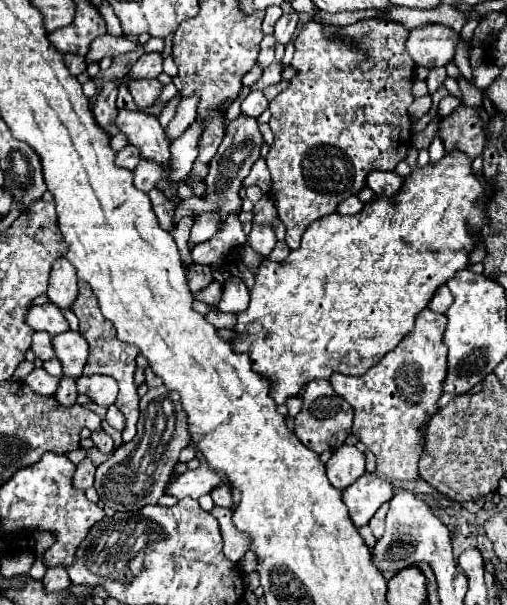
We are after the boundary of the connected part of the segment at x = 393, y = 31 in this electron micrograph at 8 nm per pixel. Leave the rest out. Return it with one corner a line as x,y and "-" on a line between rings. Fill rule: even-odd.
361,19
353,25
345,25
345,27
337,27
337,35
341,39
329,39
325,33
325,25
319,23
319,21
309,21
305,23
305,27
299,31
297,39
295,39
295,55
293,55
293,61
291,61
291,67
297,71
295,77
291,79
289,87
285,91
281,91
271,103
269,103
269,111
271,111
271,131
275,133
275,143
273,147
269,149
269,155
265,157
267,161
267,167
269,167
269,173
271,173
271,191
269,191
269,197
273,199
275,207
277,207
277,213
279,213
279,219
283,221
285,229
287,229
287,239
285,243
289,245
289,249
297,249
299,243
301,243
301,237
305,233
305,229
309,227
311,221
323,217
323,215
329,215
335,211
335,207
351,197
351,195
357,195
363,187
365,187
365,175
373,169
381,169
381,171
393,171
395,165
399,161
405,159
407,155
407,149
411,147
411,117
409,117
409,105
413,103
413,93
411,93
411,87
413,87
413,69
415,69
415,63
413,59
409,57
409,53
405,51
405,39
407,39
407,29
403,25
397,25
397,21
385,21
385,19

